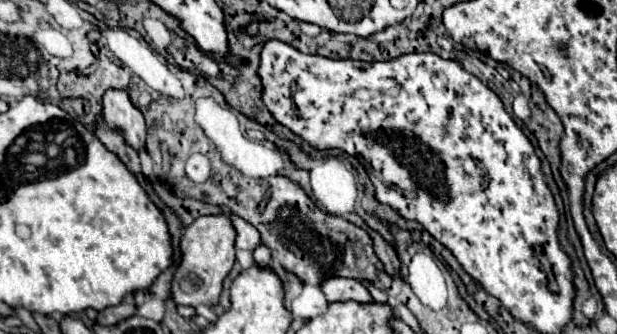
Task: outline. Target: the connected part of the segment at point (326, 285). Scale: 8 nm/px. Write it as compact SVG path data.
M329 277L321 281L321 289L329 303L333 301L373 301L369 291L357 281L347 277Z

